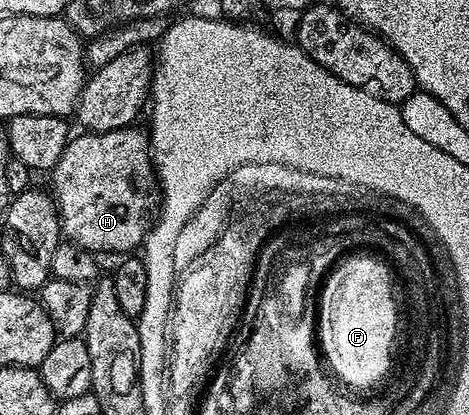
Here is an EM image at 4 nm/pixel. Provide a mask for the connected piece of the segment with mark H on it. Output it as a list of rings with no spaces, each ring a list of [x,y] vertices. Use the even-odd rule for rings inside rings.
[[[138,125],[119,127],[113,131],[99,133],[79,132],[79,135],[68,141],[61,160],[50,171],[50,189],[57,199],[59,208],[59,225],[61,234],[68,242],[75,242],[81,248],[92,252],[112,250],[122,255],[134,248],[142,247],[147,231],[153,225],[161,194],[157,189],[155,167],[152,165],[151,143],[146,129],[138,130]]]

